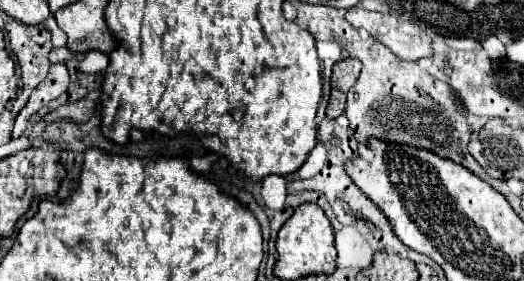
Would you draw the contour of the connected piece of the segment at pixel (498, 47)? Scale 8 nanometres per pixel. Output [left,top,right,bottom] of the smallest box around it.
[482,35,506,60]

